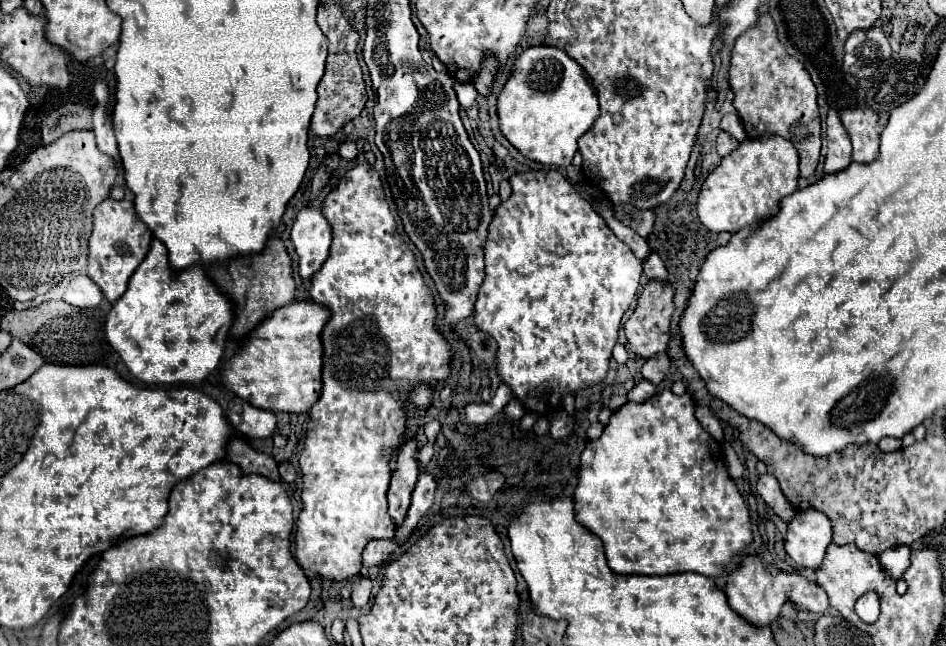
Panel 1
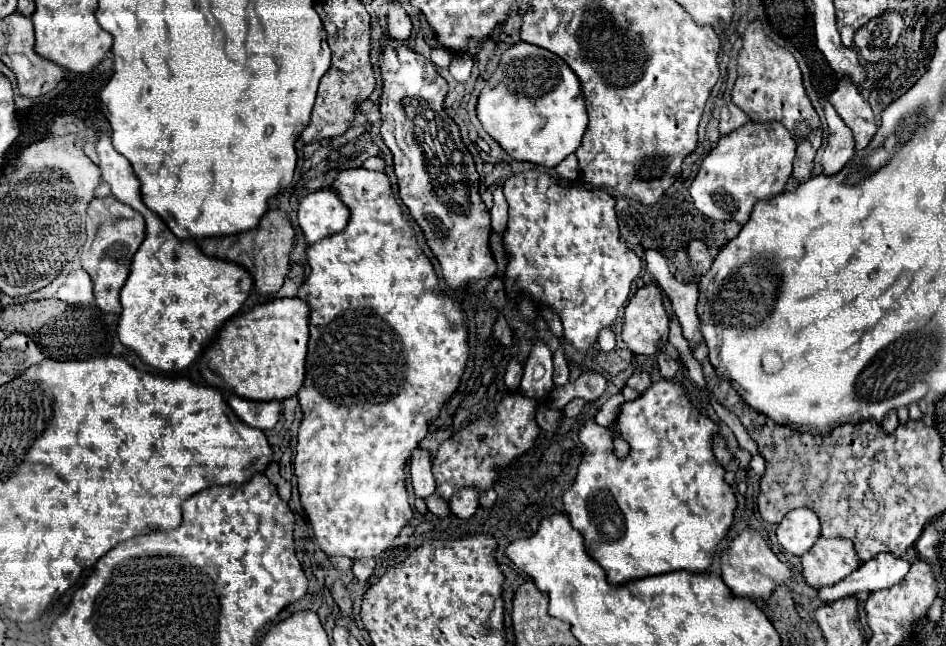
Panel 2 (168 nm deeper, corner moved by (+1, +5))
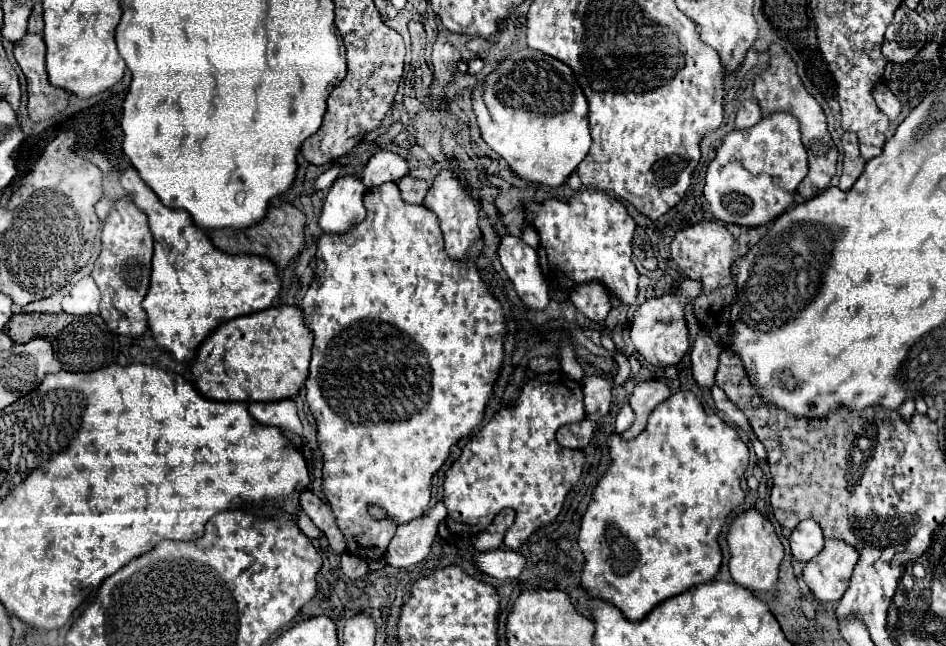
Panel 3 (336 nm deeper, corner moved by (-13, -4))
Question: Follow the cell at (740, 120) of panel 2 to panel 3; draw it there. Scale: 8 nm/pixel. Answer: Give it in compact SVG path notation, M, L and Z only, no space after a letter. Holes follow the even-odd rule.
M746 101L740 109L738 109L738 115L736 115L736 129L748 129L748 127L754 127L756 123L760 123L762 119L762 113L760 113L760 107L756 101Z

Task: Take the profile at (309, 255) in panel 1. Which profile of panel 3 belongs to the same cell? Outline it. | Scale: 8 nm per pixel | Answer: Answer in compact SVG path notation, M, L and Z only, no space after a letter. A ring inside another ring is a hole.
M352 175L338 177L322 205L318 227L322 233L344 233L360 225L366 217L362 203L366 187Z

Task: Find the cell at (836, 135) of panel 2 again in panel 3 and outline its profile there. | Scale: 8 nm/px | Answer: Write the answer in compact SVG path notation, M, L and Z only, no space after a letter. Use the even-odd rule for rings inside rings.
M846 131L842 135L842 147L844 147L844 161L842 161L842 175L840 175L838 187L842 191L848 191L856 183L856 179L860 177L860 173L864 171L866 161L864 161L864 157L858 151L856 133Z

